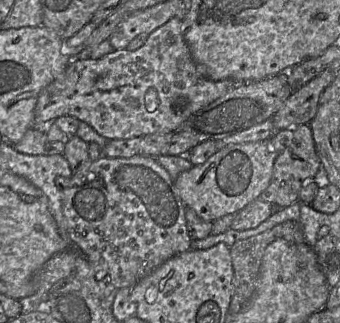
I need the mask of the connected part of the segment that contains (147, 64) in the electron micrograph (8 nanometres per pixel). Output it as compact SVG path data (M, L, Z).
M175 16L150 33L144 45L137 50L114 50L99 59L91 59L89 56L72 59L65 71L39 94L34 122L36 127L45 127L60 116L73 116L108 140L171 134L192 114L239 84L232 80L212 81L199 72L184 39L183 16Z

